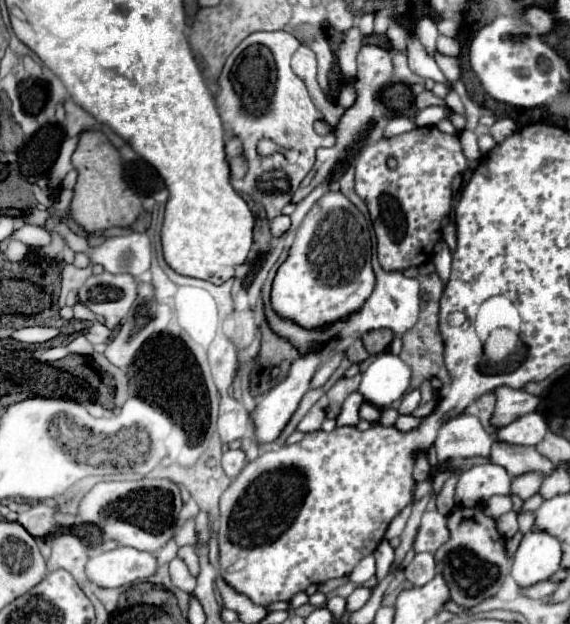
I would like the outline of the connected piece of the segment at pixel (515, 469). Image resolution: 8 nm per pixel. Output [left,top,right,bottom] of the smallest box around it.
[490,440,554,478]

